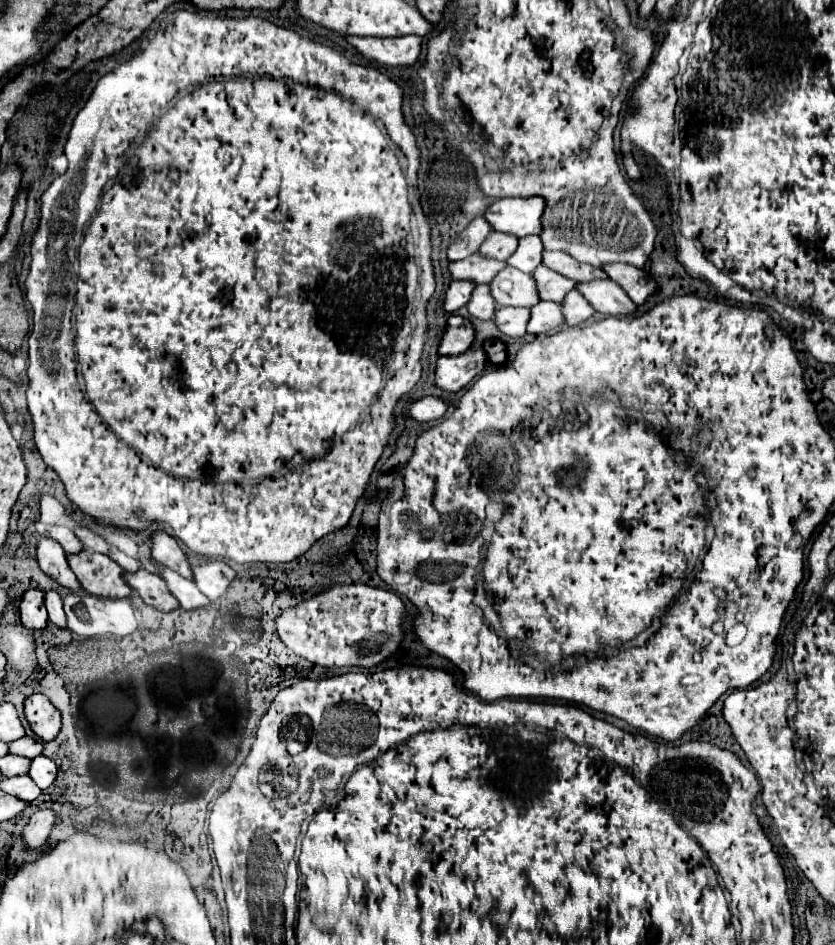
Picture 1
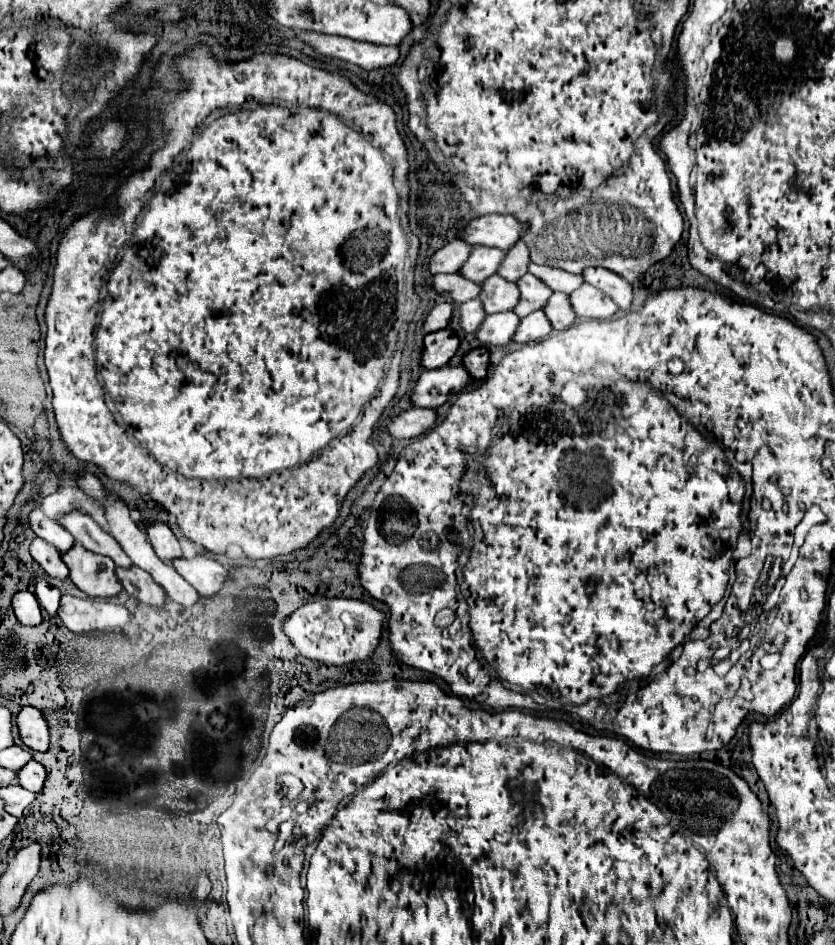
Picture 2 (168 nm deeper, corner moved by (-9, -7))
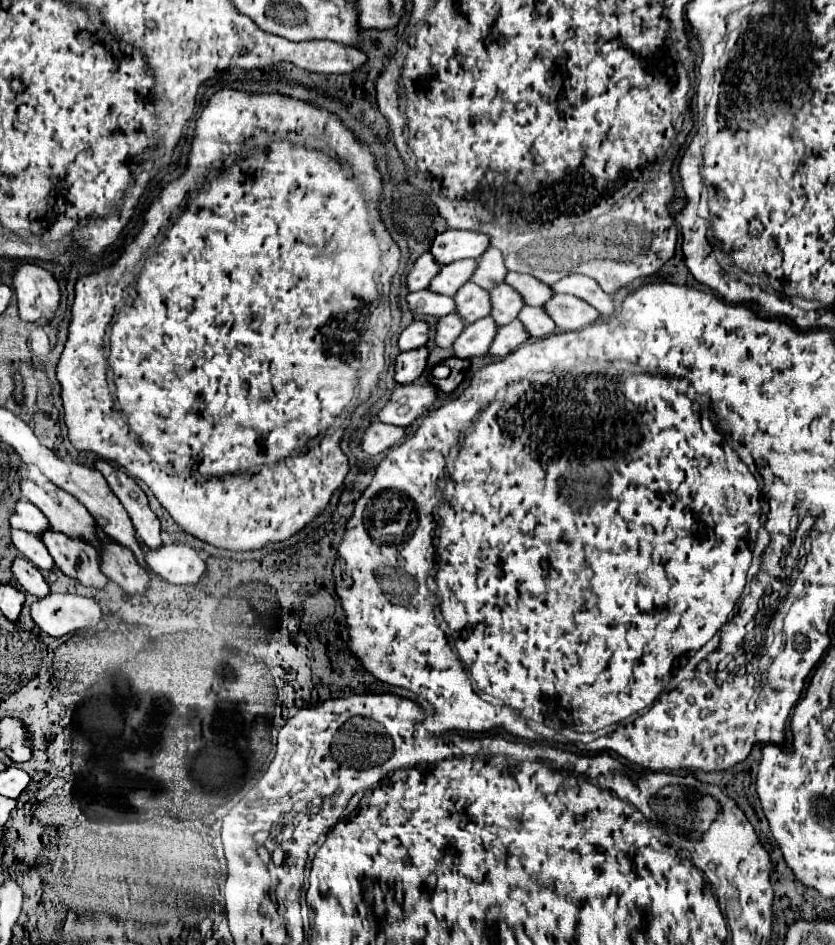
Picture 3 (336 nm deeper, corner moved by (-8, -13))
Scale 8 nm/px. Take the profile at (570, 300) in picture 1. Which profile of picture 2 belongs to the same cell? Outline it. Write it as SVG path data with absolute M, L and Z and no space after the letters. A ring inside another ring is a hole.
M555 292L543 310L553 324L553 330L567 330L577 320L573 308L569 308L569 294L565 292Z

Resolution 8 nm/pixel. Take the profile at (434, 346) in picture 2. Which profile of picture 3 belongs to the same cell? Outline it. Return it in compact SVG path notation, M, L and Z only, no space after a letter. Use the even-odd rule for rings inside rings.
M418 348L412 352L402 352L396 358L396 366L394 366L394 380L396 384L410 384L416 378L420 378L420 374L426 368L426 358L428 358L430 350L428 348Z

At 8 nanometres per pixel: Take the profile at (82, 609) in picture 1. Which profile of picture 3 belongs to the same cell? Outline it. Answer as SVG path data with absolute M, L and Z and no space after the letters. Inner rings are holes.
M48 594L48 598L30 604L30 616L40 630L58 638L72 630L95 626L102 612L94 598L78 594Z

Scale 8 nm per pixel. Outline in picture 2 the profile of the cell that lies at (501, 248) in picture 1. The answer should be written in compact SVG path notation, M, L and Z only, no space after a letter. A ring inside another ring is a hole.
M477 246L477 248L473 248L469 260L463 264L463 268L459 272L473 282L481 282L481 280L487 280L489 276L497 274L501 260L505 260L505 250Z

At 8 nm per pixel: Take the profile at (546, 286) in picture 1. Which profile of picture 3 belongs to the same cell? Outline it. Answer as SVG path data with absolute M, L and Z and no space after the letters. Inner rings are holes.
M500 284L500 286L492 288L490 290L490 302L492 302L492 314L490 316L494 318L494 322L498 326L516 320L518 312L524 306L520 294L516 290L512 290L512 286L508 286L508 284Z

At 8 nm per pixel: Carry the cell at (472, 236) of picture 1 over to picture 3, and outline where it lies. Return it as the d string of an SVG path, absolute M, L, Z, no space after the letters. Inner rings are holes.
M428 252L422 254L422 256L414 262L410 274L406 276L406 290L408 290L408 292L424 290L438 272L440 272L440 264L436 264L434 258L432 258Z

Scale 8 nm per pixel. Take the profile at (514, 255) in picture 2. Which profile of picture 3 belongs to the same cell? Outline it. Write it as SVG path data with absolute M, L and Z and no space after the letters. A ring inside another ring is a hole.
M488 248L484 250L484 254L478 258L478 266L476 272L472 274L470 282L478 284L484 290L492 290L494 286L504 282L506 276L506 266L504 266L504 258L500 254L500 250L496 248Z

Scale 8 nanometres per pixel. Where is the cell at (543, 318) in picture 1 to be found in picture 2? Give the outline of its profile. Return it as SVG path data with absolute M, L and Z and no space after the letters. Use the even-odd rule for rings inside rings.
M537 310L537 312L521 318L521 324L519 324L513 340L521 342L521 344L529 344L529 342L547 338L551 332L553 332L553 326L549 324L549 320L545 320L545 312Z

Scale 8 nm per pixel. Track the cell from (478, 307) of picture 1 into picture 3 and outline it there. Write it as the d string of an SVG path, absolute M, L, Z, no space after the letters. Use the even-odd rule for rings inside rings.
M448 314L448 316L440 318L436 324L436 336L434 336L436 346L450 348L452 342L456 340L456 334L460 334L462 330L464 330L464 322L460 318L456 318L456 314Z

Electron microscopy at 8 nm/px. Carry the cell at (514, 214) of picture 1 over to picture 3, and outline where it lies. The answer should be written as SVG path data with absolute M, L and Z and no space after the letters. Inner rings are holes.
M446 230L434 238L428 252L444 266L462 258L480 258L480 254L488 248L488 242L488 236L480 232Z

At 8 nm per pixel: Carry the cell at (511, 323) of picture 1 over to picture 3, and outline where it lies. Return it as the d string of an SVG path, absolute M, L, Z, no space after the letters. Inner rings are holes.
M490 316L480 318L474 324L468 324L452 344L456 358L470 360L474 356L488 354L488 346L492 344L494 336L496 336L496 324Z

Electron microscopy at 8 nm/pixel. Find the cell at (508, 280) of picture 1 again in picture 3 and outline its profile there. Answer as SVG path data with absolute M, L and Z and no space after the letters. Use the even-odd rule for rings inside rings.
M466 282L454 296L456 302L456 314L462 318L464 324L472 324L478 318L484 318L490 314L490 296L484 288Z

